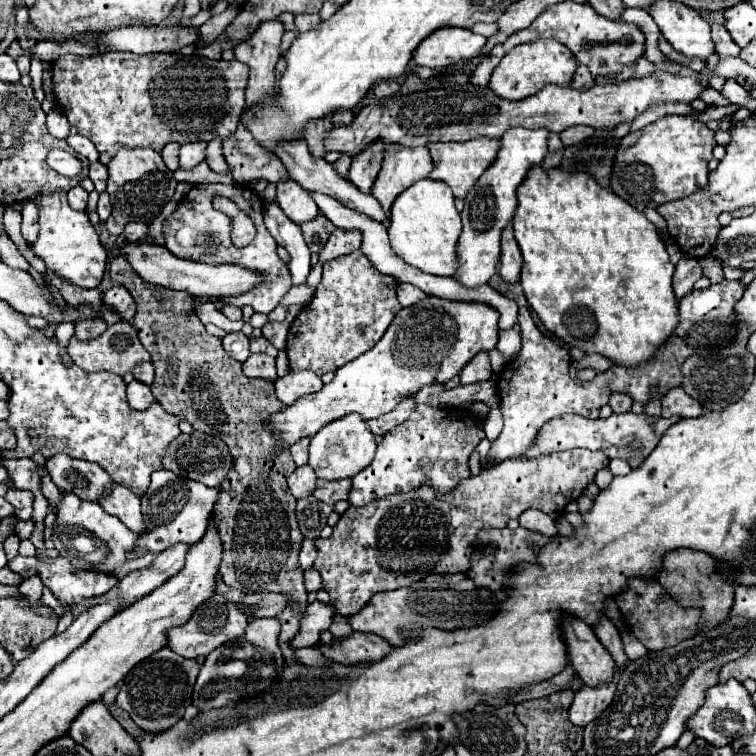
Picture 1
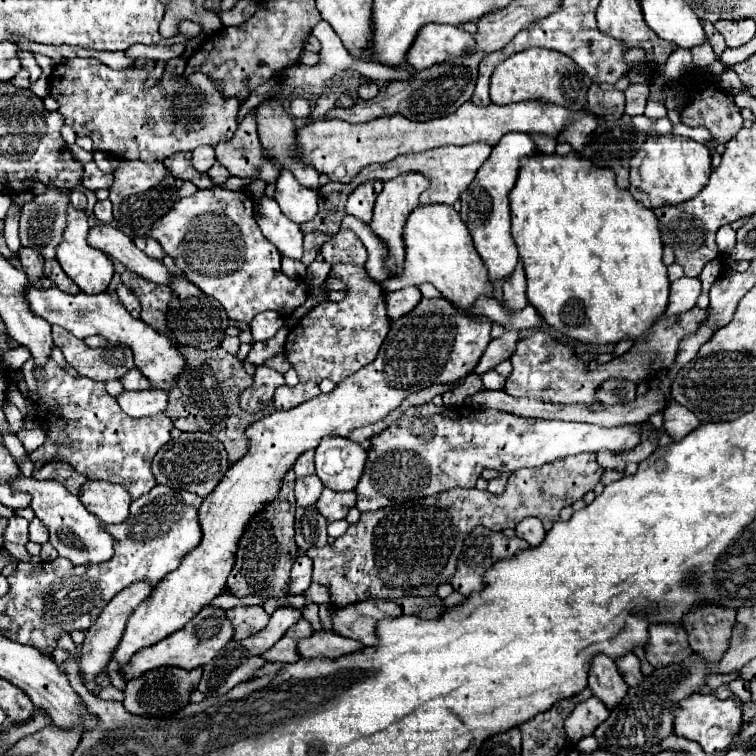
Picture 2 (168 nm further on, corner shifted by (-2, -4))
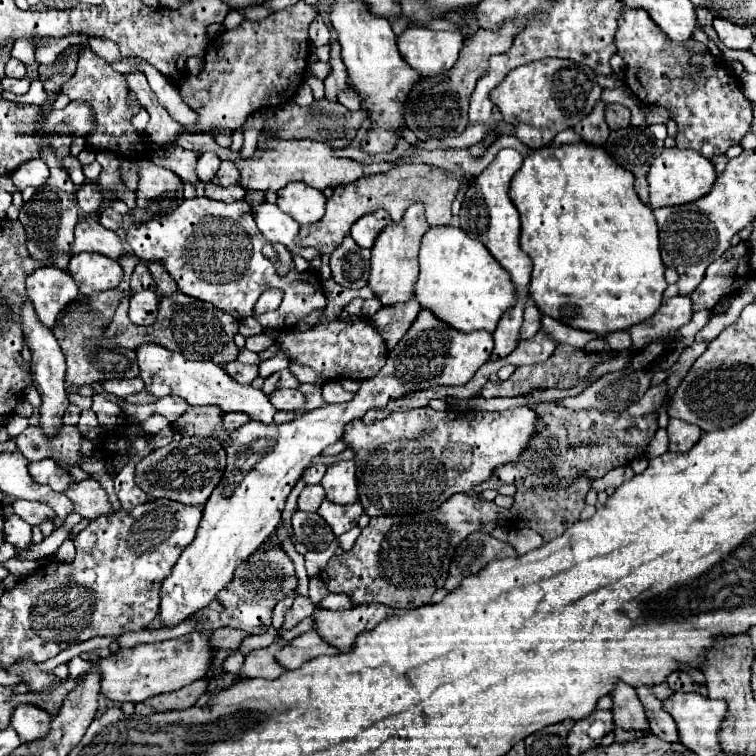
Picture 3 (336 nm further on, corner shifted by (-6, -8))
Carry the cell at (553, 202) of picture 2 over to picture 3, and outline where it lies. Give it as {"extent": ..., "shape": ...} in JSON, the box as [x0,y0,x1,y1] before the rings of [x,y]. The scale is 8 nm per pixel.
{"extent":[510,142,668,334],"shape":[[[576,142],[576,144],[544,146],[540,150],[532,150],[524,158],[522,168],[512,178],[510,200],[514,202],[514,206],[520,212],[520,220],[522,220],[520,246],[534,262],[534,272],[532,272],[532,280],[530,280],[530,294],[532,294],[532,298],[534,298],[534,302],[540,308],[542,314],[546,314],[546,316],[550,316],[550,318],[554,318],[558,322],[564,322],[564,324],[568,324],[572,328],[578,328],[578,330],[586,330],[586,332],[594,332],[594,334],[610,334],[610,332],[618,332],[618,330],[628,330],[634,324],[640,324],[640,322],[648,320],[660,308],[662,294],[664,294],[668,284],[664,280],[664,264],[660,260],[656,218],[652,214],[652,208],[648,208],[646,204],[640,202],[640,198],[638,198],[638,194],[634,190],[632,172],[628,172],[622,166],[618,166],[610,158],[610,154],[604,152],[604,148],[592,146],[592,144],[584,144],[584,142]]]}

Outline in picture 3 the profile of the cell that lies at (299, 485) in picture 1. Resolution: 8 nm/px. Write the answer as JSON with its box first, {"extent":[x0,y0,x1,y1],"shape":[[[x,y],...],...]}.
{"extent":[298,486,324,512],"shape":[[[304,486],[298,496],[298,510],[302,512],[316,512],[324,502],[324,488],[322,486]]]}

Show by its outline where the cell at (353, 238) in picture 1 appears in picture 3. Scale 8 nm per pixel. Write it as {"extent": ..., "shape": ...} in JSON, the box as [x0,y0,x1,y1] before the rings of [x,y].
{"extent":[330,236,370,288],"shape":[[[350,236],[330,254],[332,278],[344,288],[362,288],[368,284],[370,250],[360,248]]]}

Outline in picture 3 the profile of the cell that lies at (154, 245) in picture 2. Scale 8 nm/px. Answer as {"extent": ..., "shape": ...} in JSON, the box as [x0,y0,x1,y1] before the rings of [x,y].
{"extent":[148,262,178,298],"shape":[[[148,262],[148,268],[150,268],[150,274],[156,282],[156,294],[162,298],[162,296],[170,296],[172,292],[178,292],[176,288],[176,282],[168,276],[168,272],[164,272],[164,266],[156,264],[156,262]]]}

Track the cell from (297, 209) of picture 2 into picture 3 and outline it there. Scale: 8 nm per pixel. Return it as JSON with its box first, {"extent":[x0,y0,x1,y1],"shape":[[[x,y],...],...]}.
{"extent":[276,182,326,226],"shape":[[[290,182],[278,190],[276,204],[282,212],[290,214],[298,224],[304,226],[318,222],[324,216],[326,196],[320,190],[306,186],[304,182]]]}

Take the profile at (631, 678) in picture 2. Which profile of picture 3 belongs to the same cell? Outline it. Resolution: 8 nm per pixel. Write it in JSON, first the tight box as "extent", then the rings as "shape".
{"extent":[636,686,680,742],"shape":[[[640,686],[640,688],[636,688],[636,692],[638,692],[638,698],[642,700],[642,704],[646,708],[646,714],[650,720],[650,732],[656,734],[658,738],[662,738],[664,742],[680,742],[674,718],[662,710],[662,700],[658,700],[652,694],[652,688]]]}

